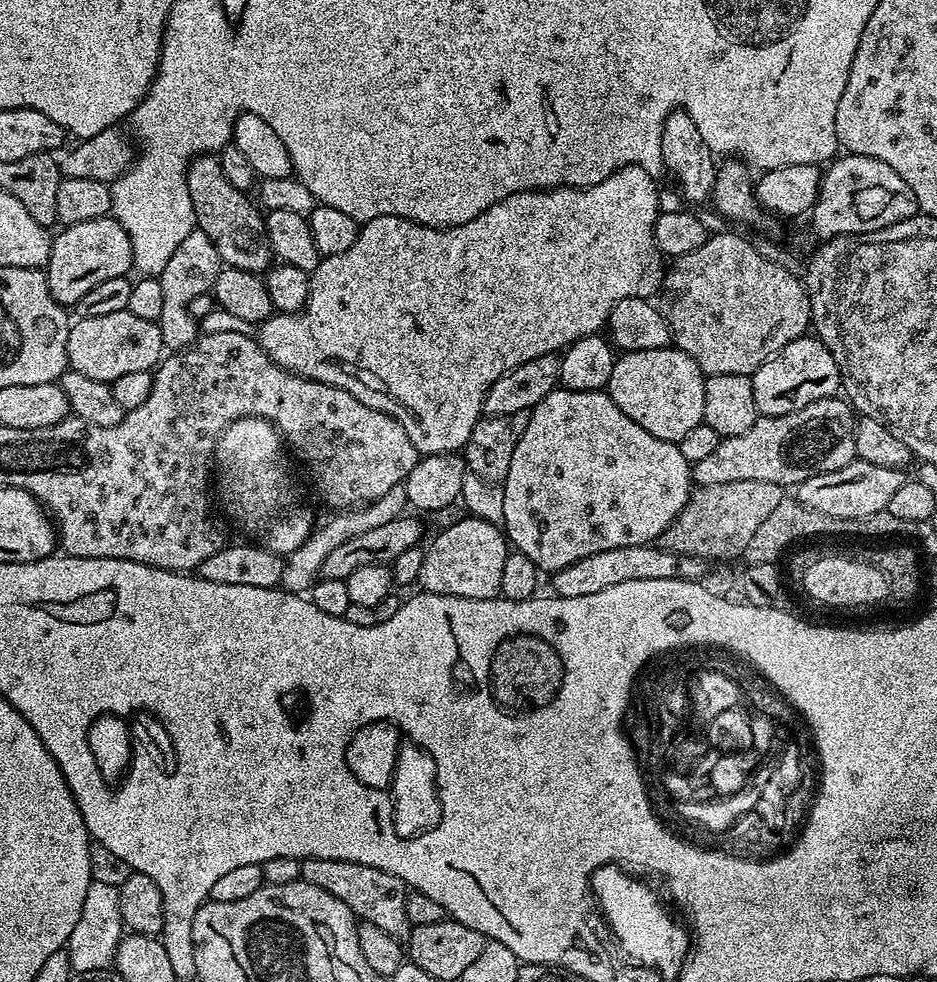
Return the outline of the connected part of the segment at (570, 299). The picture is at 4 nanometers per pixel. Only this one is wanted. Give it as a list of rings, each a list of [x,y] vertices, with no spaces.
[[[627,164],[610,174],[610,178],[589,188],[545,188],[510,194],[502,198],[502,202],[494,202],[494,206],[482,210],[478,218],[470,218],[470,222],[453,228],[437,230],[397,216],[379,216],[363,221],[358,238],[350,250],[323,257],[312,271],[304,307],[298,312],[276,312],[269,316],[259,325],[258,339],[264,353],[278,366],[323,384],[337,384],[342,390],[354,394],[358,402],[374,410],[382,410],[402,422],[406,435],[410,442],[414,442],[420,456],[459,453],[482,418],[484,399],[490,386],[498,382],[502,374],[514,370],[514,366],[522,366],[522,362],[530,362],[530,358],[542,358],[542,354],[551,352],[559,353],[578,338],[597,335],[607,325],[610,310],[614,310],[622,298],[652,298],[659,293],[664,283],[666,260],[654,238],[654,222],[662,211],[656,183],[654,177],[637,164]]]

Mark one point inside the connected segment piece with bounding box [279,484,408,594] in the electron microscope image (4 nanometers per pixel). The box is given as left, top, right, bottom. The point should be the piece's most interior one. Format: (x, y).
(301, 568)

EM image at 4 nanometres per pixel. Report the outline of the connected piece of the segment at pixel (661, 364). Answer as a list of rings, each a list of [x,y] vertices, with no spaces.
[[[675,346],[658,350],[638,350],[617,355],[614,370],[610,370],[610,382],[606,389],[608,396],[646,434],[654,434],[654,438],[678,442],[687,432],[694,430],[704,419],[702,414],[702,394],[704,393],[704,371],[683,350]]]

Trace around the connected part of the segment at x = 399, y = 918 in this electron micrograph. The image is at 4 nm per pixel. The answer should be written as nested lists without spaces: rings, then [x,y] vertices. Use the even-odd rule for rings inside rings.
[[[310,858],[300,861],[300,879],[310,886],[318,886],[318,890],[326,890],[326,894],[334,894],[334,898],[350,906],[357,921],[374,922],[378,930],[386,930],[386,934],[390,934],[398,941],[407,941],[412,933],[413,926],[406,916],[409,889],[394,874],[386,870],[334,858]]]

